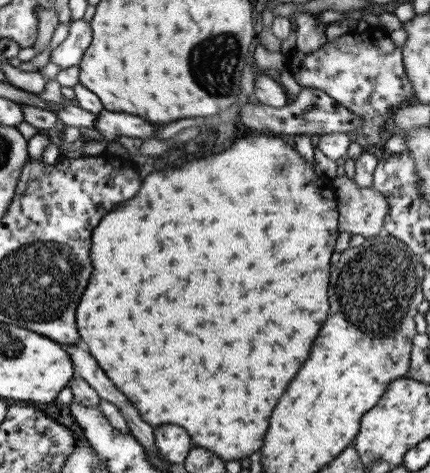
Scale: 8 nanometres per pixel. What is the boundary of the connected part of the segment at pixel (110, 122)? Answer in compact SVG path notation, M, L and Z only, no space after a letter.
M103 110L96 119L95 129L103 135L105 141L112 142L121 137L139 137L139 139L151 139L157 135L159 127L147 123L141 117L133 117L127 113L113 113Z

